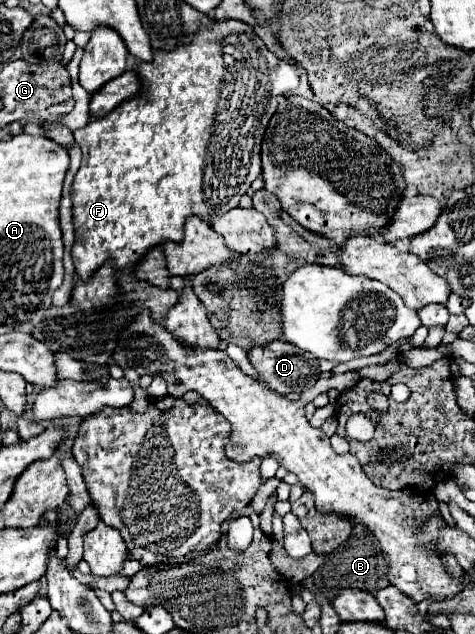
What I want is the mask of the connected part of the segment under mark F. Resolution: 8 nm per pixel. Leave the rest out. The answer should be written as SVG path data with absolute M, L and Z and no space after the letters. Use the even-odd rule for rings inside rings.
M215 21L213 25L201 27L197 35L193 37L191 45L177 47L175 51L155 51L155 57L151 63L141 63L137 61L135 67L137 75L141 75L141 95L121 103L117 109L113 109L109 115L103 119L91 121L87 127L75 131L75 141L79 143L83 151L83 163L81 169L77 171L71 187L71 199L73 199L73 225L75 225L75 243L71 249L71 257L75 263L75 271L81 281L91 279L91 275L107 261L113 259L115 269L133 269L149 249L163 245L167 241L177 241L181 243L183 239L183 225L187 217L201 217L207 225L213 221L213 217L223 215L223 211L233 209L239 205L241 197L249 191L251 183L261 175L261 139L265 135L265 127L269 125L269 119L277 111L277 97L285 95L291 89L297 89L299 85L299 73L297 69L289 63L273 55L265 43L253 33L253 29L241 21Z

